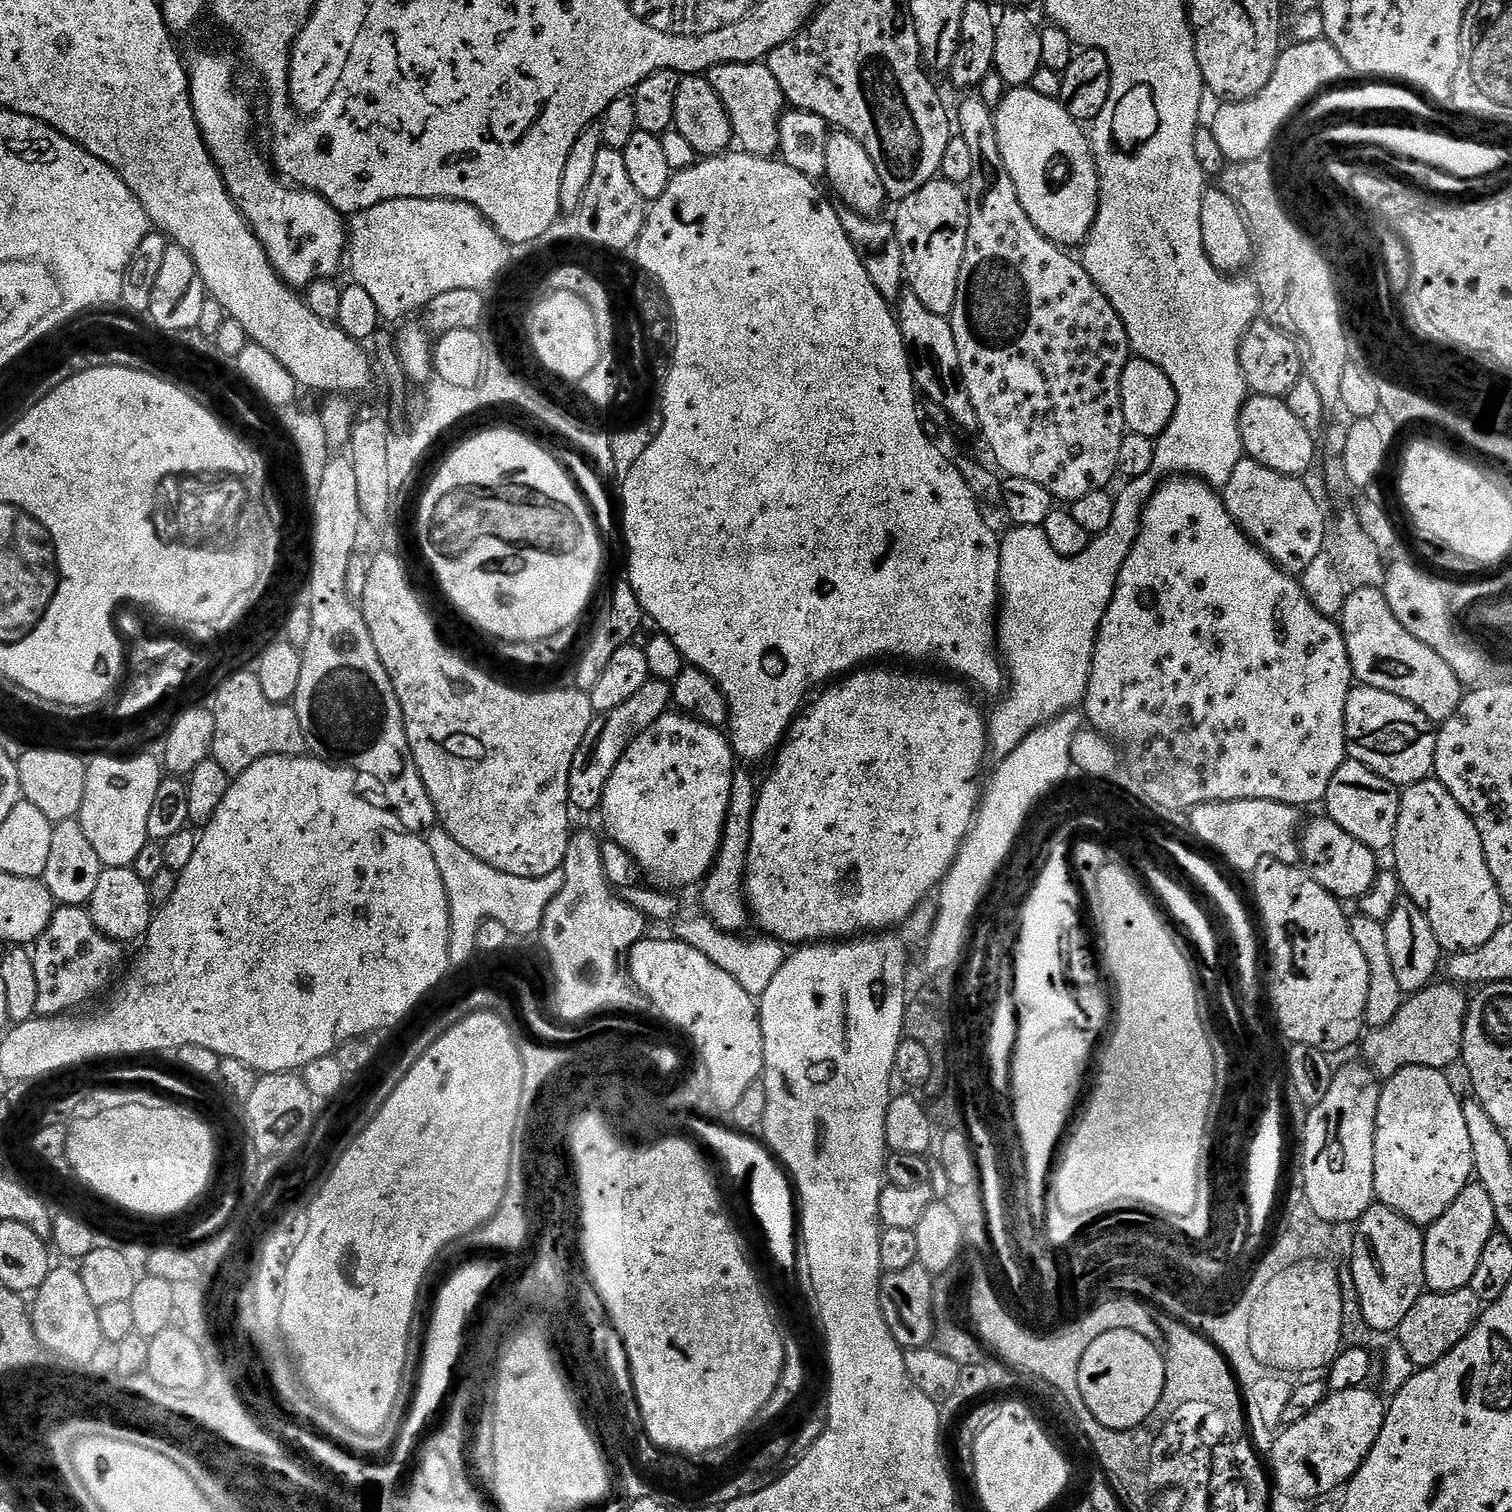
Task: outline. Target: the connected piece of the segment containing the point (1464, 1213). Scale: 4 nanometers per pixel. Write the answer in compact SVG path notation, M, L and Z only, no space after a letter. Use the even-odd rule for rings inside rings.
M1479 1182L1467 1184L1462 1194L1454 1198L1450 1210L1427 1225L1424 1232L1424 1283L1427 1291L1453 1292L1469 1287L1474 1270L1478 1270L1478 1261L1482 1259L1482 1250L1486 1250L1486 1242L1490 1242L1497 1232L1490 1194L1486 1194Z

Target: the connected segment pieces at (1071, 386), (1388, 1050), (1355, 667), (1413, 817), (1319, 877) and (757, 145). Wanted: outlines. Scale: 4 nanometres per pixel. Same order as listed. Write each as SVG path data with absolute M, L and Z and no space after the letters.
M972 90L954 112L954 124L958 135L966 138L966 147L970 149L970 178L966 185L968 198L968 229L966 230L966 254L962 254L962 270L958 270L958 294L954 298L954 310L950 317L954 330L954 346L958 346L958 362L960 378L970 398L970 406L974 406L974 414L978 418L979 435L984 435L992 456L996 459L995 467L1005 477L1017 476L1030 478L1030 482L1038 482L1038 486L1046 486L1050 490L1053 501L1071 502L1083 498L1091 492L1098 492L1109 487L1108 483L1118 476L1118 450L1122 447L1122 438L1126 434L1124 415L1122 414L1122 370L1130 359L1130 345L1126 326L1122 318L1110 306L1106 294L1098 290L1098 286L1090 278L1083 263L1076 260L1060 245L1048 240L1026 218L1026 210L1022 210L1022 202L1018 202L1018 190L1014 190L1014 178L1006 170L1002 162L1002 150L998 150L998 130L996 129L996 113L980 96L979 91Z
M1433 982L1422 991L1409 995L1390 1026L1373 1028L1363 1037L1363 1059L1377 1077L1387 1078L1410 1066L1448 1070L1455 1060L1457 1063L1461 1059L1464 1019L1468 1016L1470 1000L1467 995L1464 997L1463 987L1451 982L1440 983Z
M1353 587L1338 623L1344 634L1353 677L1363 687L1386 690L1386 694L1406 698L1406 702L1418 706L1418 710L1422 710L1422 714L1437 726L1458 710L1465 689L1454 670L1450 670L1450 666L1446 666L1430 646L1418 642L1418 638L1402 626L1379 587Z
M1419 780L1401 791L1398 830L1394 834L1391 856L1396 863L1394 871L1400 880L1403 895L1414 901L1422 914L1426 914L1430 930L1434 930L1434 938L1438 938L1445 953L1469 952L1478 946L1486 946L1486 942L1498 934L1506 919L1506 909L1498 882L1494 882L1494 874L1490 874L1490 866L1486 866L1486 854L1482 850L1478 826L1474 826L1466 810L1454 802L1454 794L1450 794L1450 790L1446 790L1439 780Z
M1321 818L1321 820L1307 821L1300 838L1300 855L1303 867L1331 896L1335 896L1341 902L1359 901L1370 886L1374 886L1374 878L1378 871L1377 853L1372 852L1358 838L1353 838L1342 830L1342 826L1335 824L1333 820Z
M767 63L719 64L708 69L706 78L710 86L714 86L730 118L735 143L751 156L775 157L780 150L778 126L786 111L786 101L778 86L778 78L770 74Z

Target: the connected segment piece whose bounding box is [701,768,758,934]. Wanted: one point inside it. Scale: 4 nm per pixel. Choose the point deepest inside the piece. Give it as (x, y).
(723, 898)

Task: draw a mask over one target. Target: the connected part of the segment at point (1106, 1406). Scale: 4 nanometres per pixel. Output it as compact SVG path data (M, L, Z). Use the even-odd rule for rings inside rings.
M1112 1329L1102 1334L1098 1342L1086 1350L1080 1360L1080 1398L1102 1422L1114 1430L1126 1430L1141 1424L1158 1406L1164 1389L1164 1358L1161 1349L1150 1343L1142 1334L1130 1330Z

